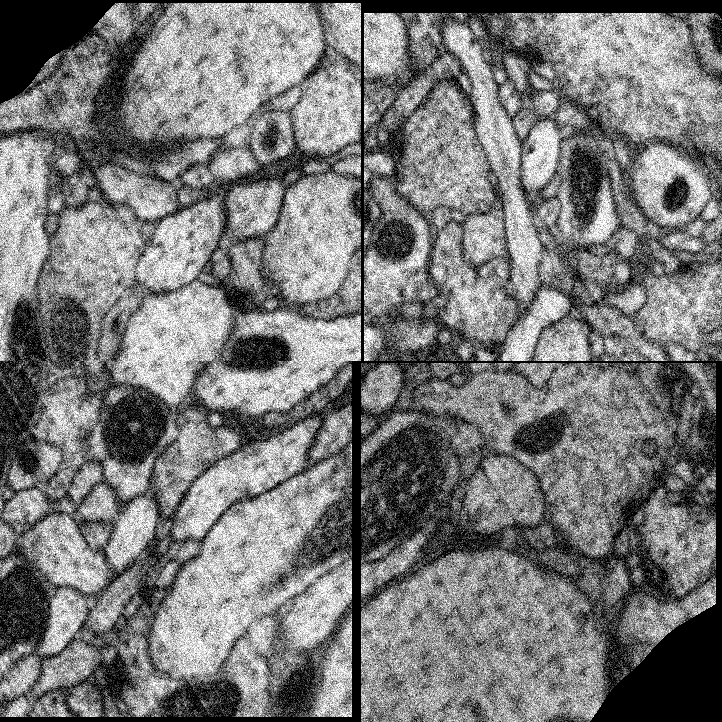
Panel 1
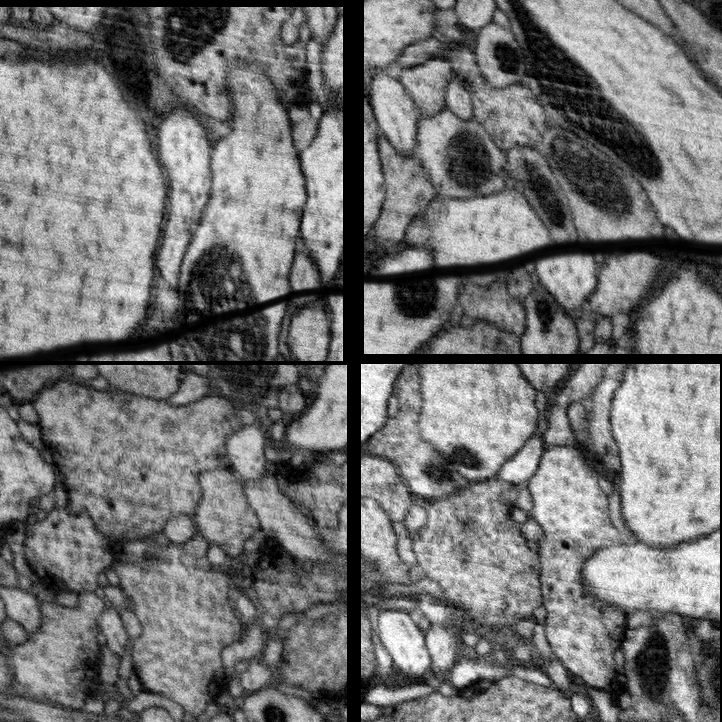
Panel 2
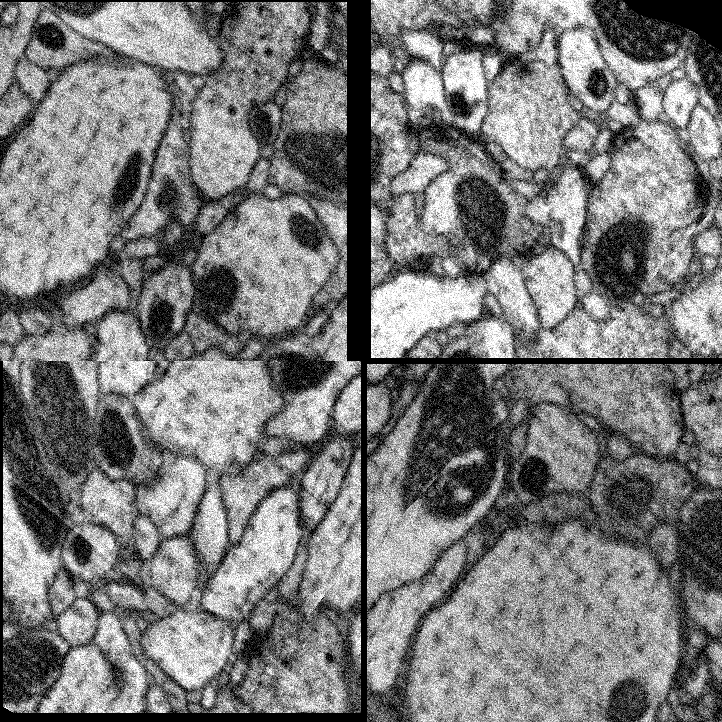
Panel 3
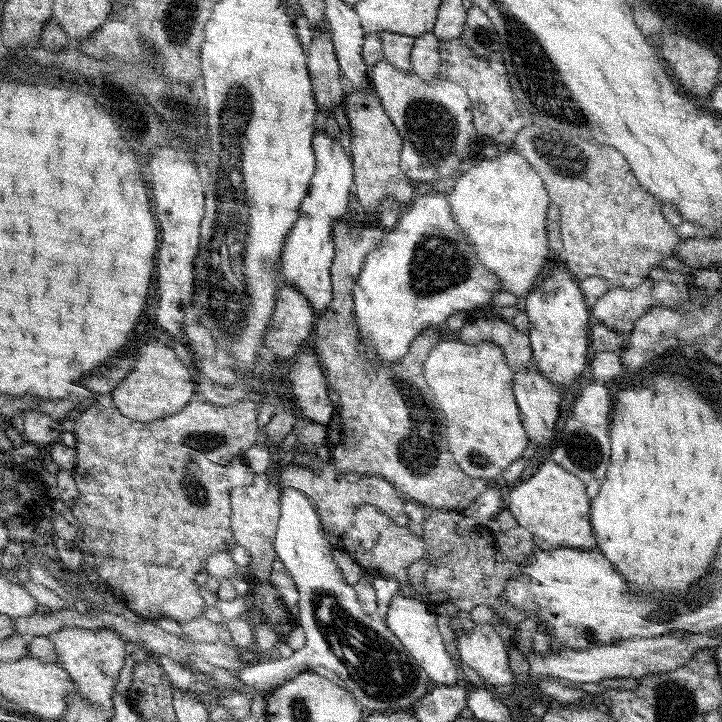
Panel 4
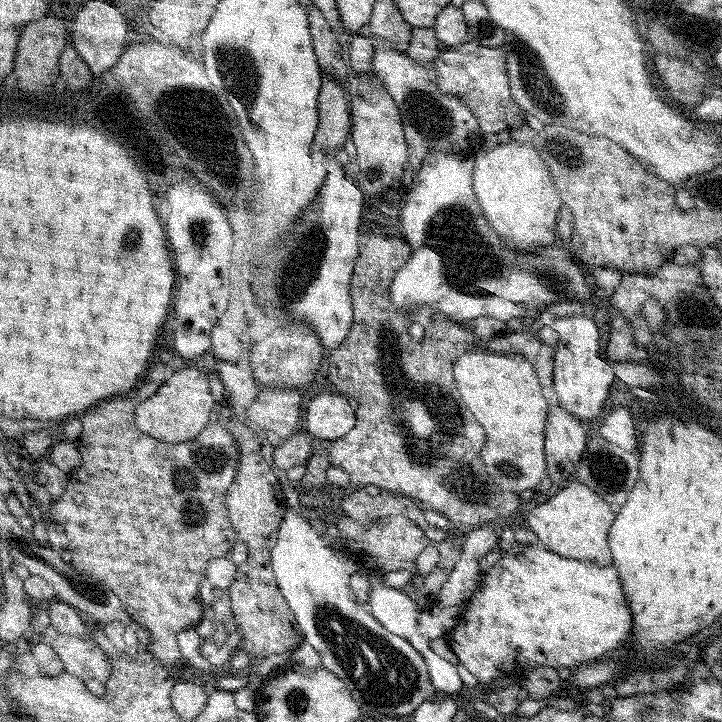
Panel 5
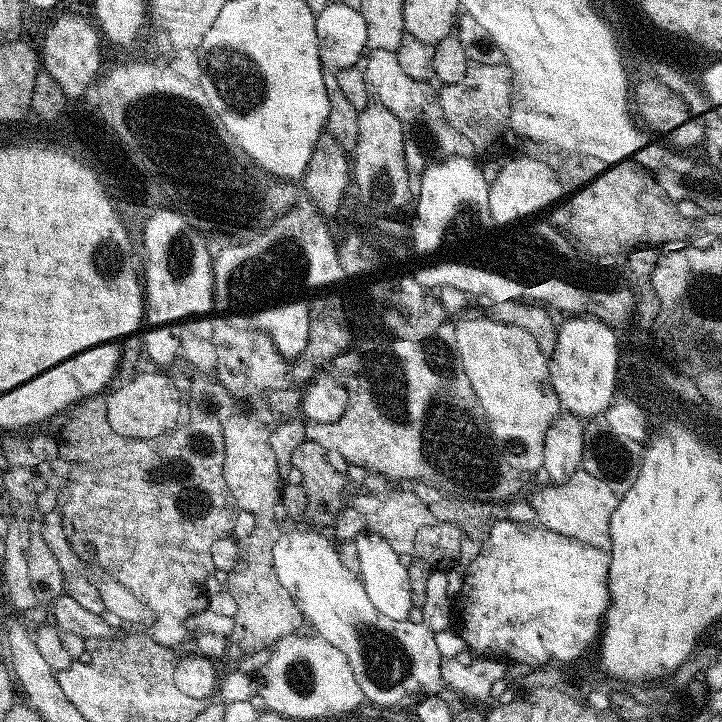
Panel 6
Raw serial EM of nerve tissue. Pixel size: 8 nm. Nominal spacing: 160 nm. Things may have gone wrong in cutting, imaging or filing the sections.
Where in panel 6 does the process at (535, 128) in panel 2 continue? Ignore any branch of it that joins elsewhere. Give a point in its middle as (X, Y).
(482, 106)

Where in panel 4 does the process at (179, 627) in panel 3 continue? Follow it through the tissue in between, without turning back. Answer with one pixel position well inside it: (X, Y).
(407, 0)

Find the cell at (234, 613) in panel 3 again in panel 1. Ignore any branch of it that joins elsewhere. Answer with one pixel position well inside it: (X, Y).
(252, 468)

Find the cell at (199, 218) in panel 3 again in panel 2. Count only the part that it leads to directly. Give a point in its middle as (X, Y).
(523, 465)

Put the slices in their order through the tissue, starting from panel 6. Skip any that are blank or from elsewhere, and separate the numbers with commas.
6, 5, 4, 1, 2, 3

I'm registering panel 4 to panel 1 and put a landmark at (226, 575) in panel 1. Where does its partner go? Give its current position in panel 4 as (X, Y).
(269, 115)

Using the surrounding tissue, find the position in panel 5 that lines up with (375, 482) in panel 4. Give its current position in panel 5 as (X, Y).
(398, 495)

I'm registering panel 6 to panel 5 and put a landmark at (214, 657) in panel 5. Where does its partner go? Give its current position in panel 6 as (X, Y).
(216, 638)

